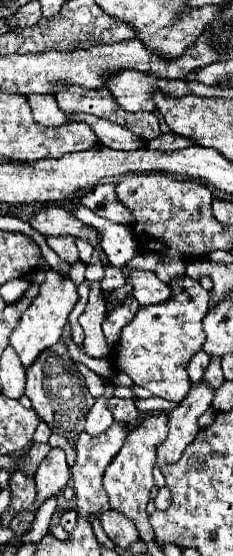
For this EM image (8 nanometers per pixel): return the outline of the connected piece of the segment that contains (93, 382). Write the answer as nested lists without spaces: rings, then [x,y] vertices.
[[[74,362],[76,367],[79,367],[79,371],[83,373],[83,377],[85,377],[85,383],[87,383],[87,387],[89,387],[89,393],[95,397],[95,399],[99,399],[99,397],[103,397],[105,393],[107,393],[107,387],[105,387],[105,383],[103,383],[103,379],[97,375],[97,373],[93,373],[93,371],[89,371],[85,365],[81,365],[80,362]]]

